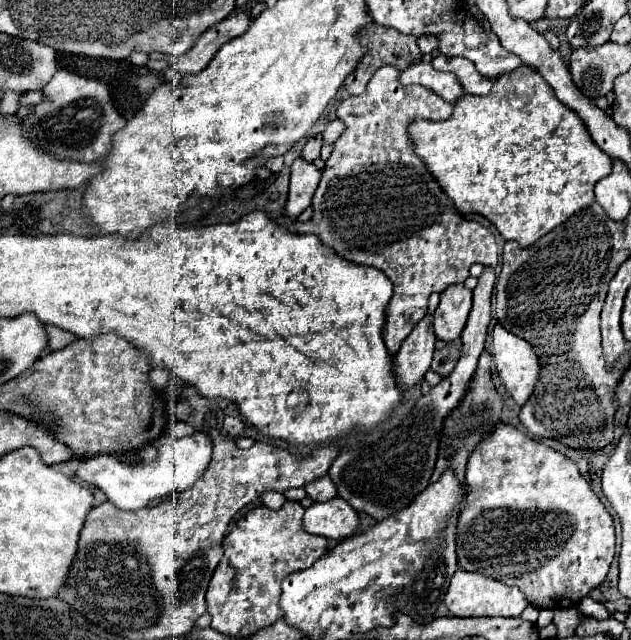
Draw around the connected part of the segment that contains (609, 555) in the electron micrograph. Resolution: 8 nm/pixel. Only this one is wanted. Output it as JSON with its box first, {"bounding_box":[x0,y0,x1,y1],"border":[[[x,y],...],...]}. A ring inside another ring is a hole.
{"bounding_box":[458,423,614,609],"border":[[[498,423],[492,439],[484,439],[472,453],[466,467],[466,483],[472,487],[466,507],[458,517],[458,565],[494,577],[506,585],[516,585],[528,603],[538,609],[572,607],[596,589],[608,575],[614,559],[614,521],[592,487],[580,475],[576,463],[566,455],[530,439],[512,425]]]}

